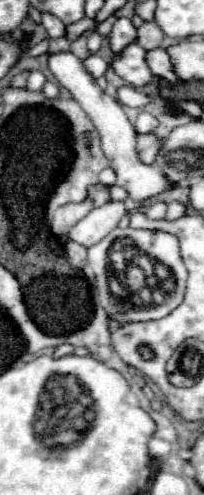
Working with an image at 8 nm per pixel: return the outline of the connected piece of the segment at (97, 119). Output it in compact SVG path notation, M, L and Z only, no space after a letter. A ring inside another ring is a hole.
M70 51L48 53L48 69L58 79L58 83L70 91L70 95L80 103L80 107L86 111L86 115L94 123L94 127L96 127L96 131L100 135L102 151L104 151L104 155L108 159L108 165L116 173L116 183L120 187L124 187L134 201L146 201L146 199L156 197L158 193L162 193L164 189L170 187L170 183L166 181L166 177L158 169L154 169L152 165L142 165L142 161L138 161L134 125L124 115L122 105L114 97L106 95L98 87L96 79L86 71L84 63L74 53L70 53Z

